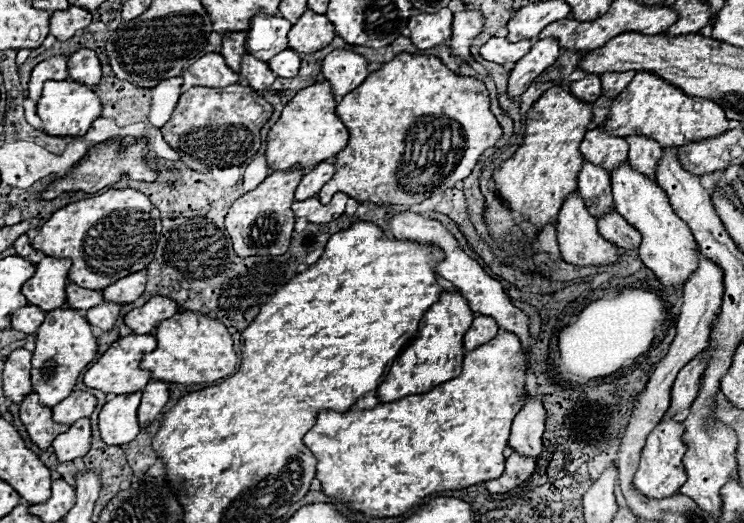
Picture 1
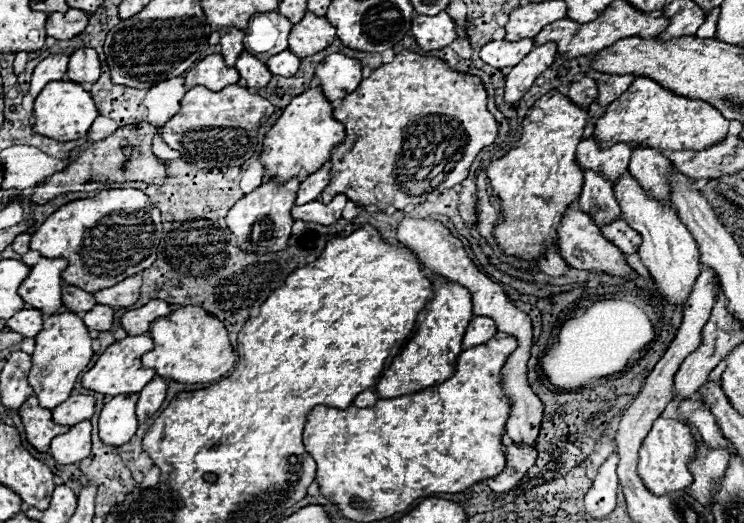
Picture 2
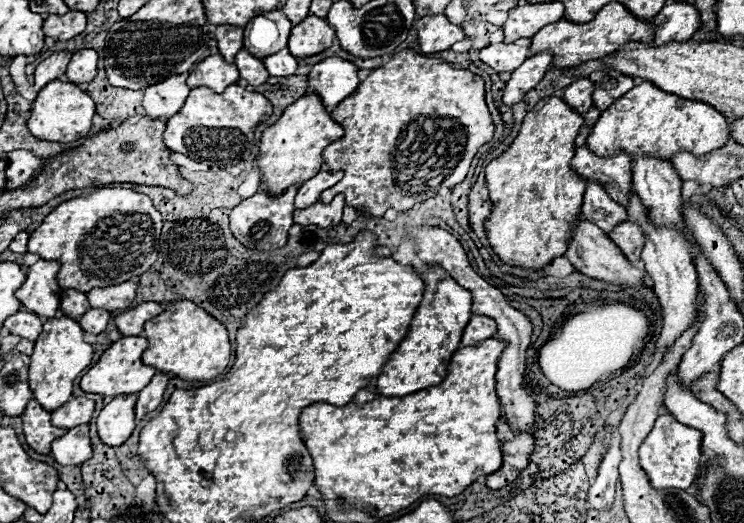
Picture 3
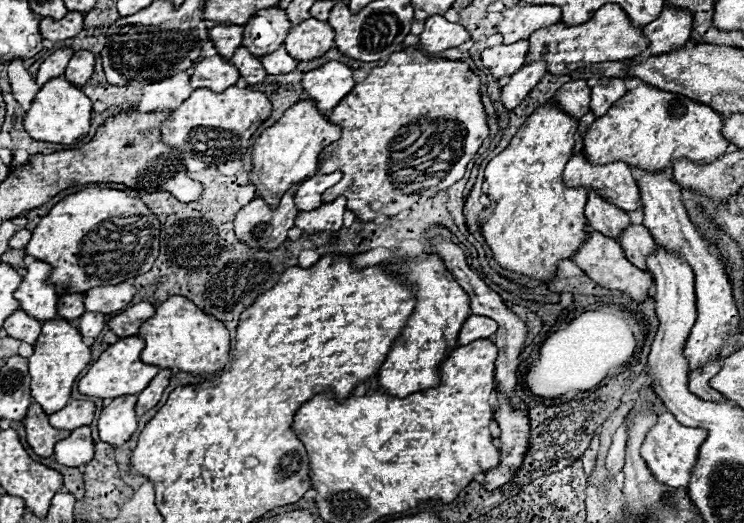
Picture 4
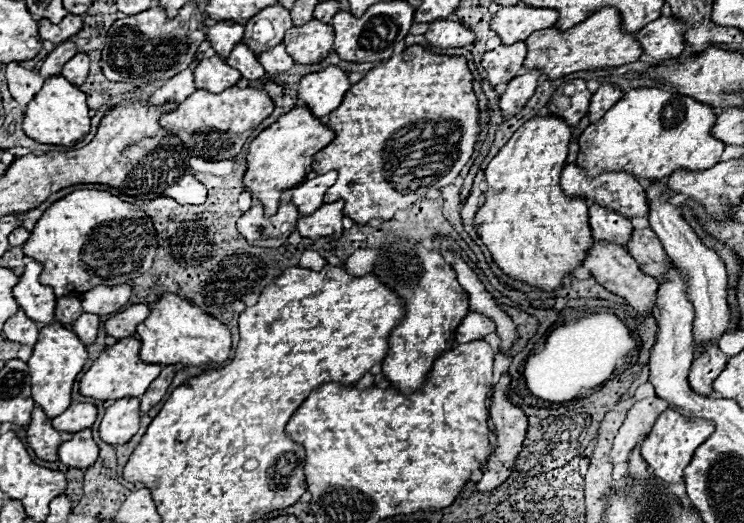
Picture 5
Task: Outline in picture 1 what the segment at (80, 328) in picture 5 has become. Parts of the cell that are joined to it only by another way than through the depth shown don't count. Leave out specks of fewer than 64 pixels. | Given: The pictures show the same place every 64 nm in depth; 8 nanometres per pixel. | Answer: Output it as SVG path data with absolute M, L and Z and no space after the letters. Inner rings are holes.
M110 302L98 304L96 308L90 308L90 310L86 312L86 320L88 320L94 328L108 332L108 330L114 328L114 322L116 322L116 318L118 318L118 314L120 314L120 308L122 308L120 304L110 304Z

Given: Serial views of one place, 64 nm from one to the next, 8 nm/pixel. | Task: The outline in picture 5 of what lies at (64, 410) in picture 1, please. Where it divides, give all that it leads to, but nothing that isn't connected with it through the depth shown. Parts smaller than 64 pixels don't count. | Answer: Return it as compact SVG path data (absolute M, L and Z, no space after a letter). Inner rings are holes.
M78 402L78 404L70 404L70 408L52 418L54 428L58 428L58 432L80 432L86 428L92 428L92 424L96 422L96 406L94 404L86 404L86 402Z

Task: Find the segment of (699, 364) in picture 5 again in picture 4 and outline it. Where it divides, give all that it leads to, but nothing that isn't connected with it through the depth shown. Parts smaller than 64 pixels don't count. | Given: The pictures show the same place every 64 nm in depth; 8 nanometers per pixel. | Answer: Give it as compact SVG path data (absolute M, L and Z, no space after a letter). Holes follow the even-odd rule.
M716 356L716 358L710 360L708 364L704 364L702 368L690 372L690 380L688 380L690 392L696 394L696 396L702 398L702 400L712 400L712 402L722 402L722 400L726 400L720 392L712 390L710 384L708 384L708 382L720 372L720 368L722 368L722 358Z

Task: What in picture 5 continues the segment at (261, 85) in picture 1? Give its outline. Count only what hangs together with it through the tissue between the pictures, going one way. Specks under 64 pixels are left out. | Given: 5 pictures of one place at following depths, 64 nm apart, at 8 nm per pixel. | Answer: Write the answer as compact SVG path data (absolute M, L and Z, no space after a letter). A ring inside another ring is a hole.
M242 42L234 46L234 52L230 52L226 62L236 70L240 70L240 74L248 80L258 80L264 76L264 68L258 64L258 56L250 52L250 48L246 48L246 44Z

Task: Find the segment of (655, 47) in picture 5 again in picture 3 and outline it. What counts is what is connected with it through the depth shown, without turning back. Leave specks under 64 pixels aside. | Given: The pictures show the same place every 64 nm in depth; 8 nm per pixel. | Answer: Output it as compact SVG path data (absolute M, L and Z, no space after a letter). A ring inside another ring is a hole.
M684 2L666 4L654 18L654 46L662 46L668 42L686 42L698 30L700 16L698 12Z

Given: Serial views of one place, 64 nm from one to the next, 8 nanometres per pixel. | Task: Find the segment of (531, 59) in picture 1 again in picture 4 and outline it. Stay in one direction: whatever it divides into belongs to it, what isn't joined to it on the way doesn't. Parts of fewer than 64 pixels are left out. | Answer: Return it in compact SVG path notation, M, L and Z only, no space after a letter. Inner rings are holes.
M534 62L534 64L528 64L528 66L520 68L510 78L510 82L502 88L500 100L502 100L504 108L508 112L518 108L518 104L522 104L522 100L530 94L530 88L534 88L534 84L538 84L538 80L544 74L546 74L546 64L542 64L542 62Z

